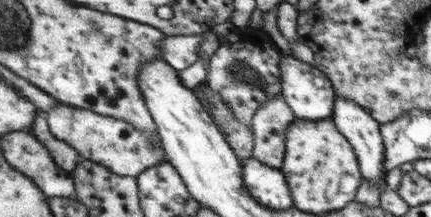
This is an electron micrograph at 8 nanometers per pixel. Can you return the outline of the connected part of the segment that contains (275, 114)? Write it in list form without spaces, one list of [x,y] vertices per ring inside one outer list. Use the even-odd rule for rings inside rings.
[[[283,96],[263,104],[251,122],[252,132],[257,132],[257,152],[253,152],[252,156],[273,168],[281,169],[286,149],[286,130],[294,117],[292,107]]]

